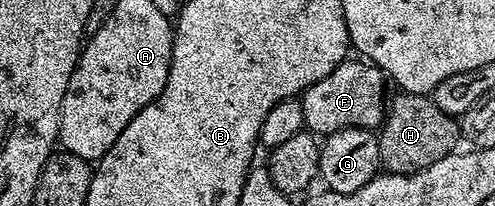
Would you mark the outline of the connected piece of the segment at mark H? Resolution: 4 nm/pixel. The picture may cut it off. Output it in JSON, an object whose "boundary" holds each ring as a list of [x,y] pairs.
{"boundary":[[[399,93],[396,94],[396,96],[396,99],[392,98],[390,102],[388,102],[386,112],[383,116],[383,125],[382,127],[378,128],[377,131],[379,136],[379,161],[384,172],[393,175],[412,175],[421,169],[429,169],[429,165],[433,165],[433,161],[441,161],[441,157],[452,154],[452,152],[456,150],[455,142],[460,142],[461,139],[461,132],[459,130],[459,124],[457,122],[456,116],[441,113],[441,109],[437,109],[435,102],[426,95],[409,95],[406,93]]]}

